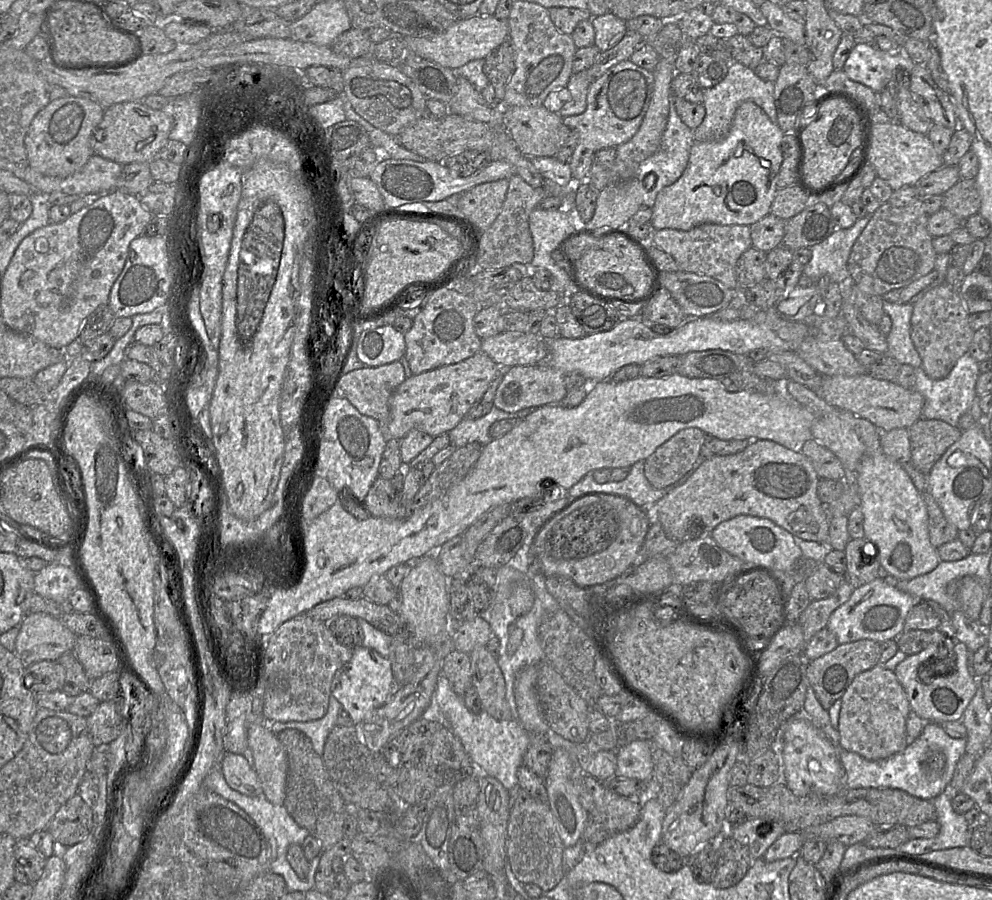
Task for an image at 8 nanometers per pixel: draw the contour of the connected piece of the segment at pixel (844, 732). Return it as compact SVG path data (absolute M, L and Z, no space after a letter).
M878 663L872 669L858 674L841 700L838 722L841 749L858 753L868 760L880 760L907 747L906 721L911 707L894 671Z

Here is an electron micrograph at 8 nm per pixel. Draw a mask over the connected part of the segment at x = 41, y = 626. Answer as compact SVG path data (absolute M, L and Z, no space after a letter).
M28 613L20 623L16 637L15 653L25 666L41 661L57 661L64 653L71 652L77 636L65 627L57 617L48 613Z

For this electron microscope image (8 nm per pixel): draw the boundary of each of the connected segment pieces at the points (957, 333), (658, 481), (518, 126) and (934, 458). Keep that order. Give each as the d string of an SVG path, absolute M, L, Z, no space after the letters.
M946 283L928 290L913 304L910 335L921 358L921 368L931 379L947 377L956 362L968 352L975 332L970 327L969 315L959 293Z
M698 428L677 432L644 460L644 474L655 489L680 480L698 459L705 433Z
M542 105L504 108L504 126L527 157L555 157L571 132L558 113Z
M919 418L907 428L911 446L911 465L928 475L946 450L961 436L962 431L937 419Z

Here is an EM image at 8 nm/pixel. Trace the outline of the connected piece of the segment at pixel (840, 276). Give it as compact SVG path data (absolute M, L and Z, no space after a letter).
M870 215L857 218L848 228L836 228L821 242L809 247L810 260L803 266L802 274L817 280L827 275L832 284L846 286L850 282L848 258L854 242L867 225Z

